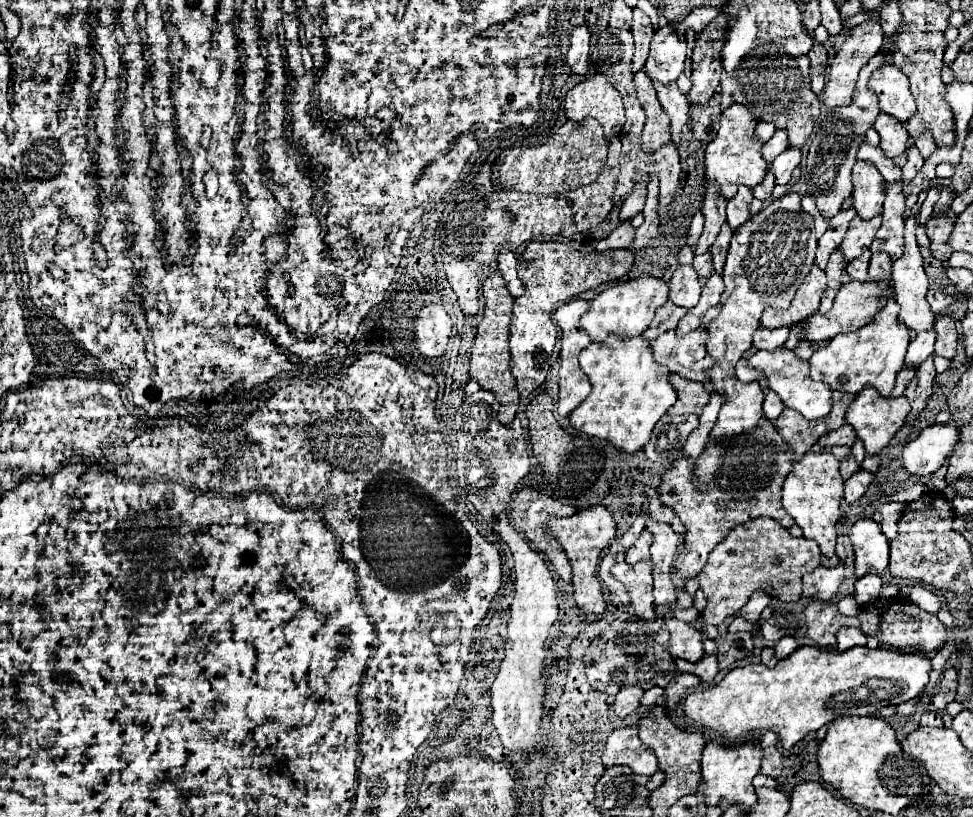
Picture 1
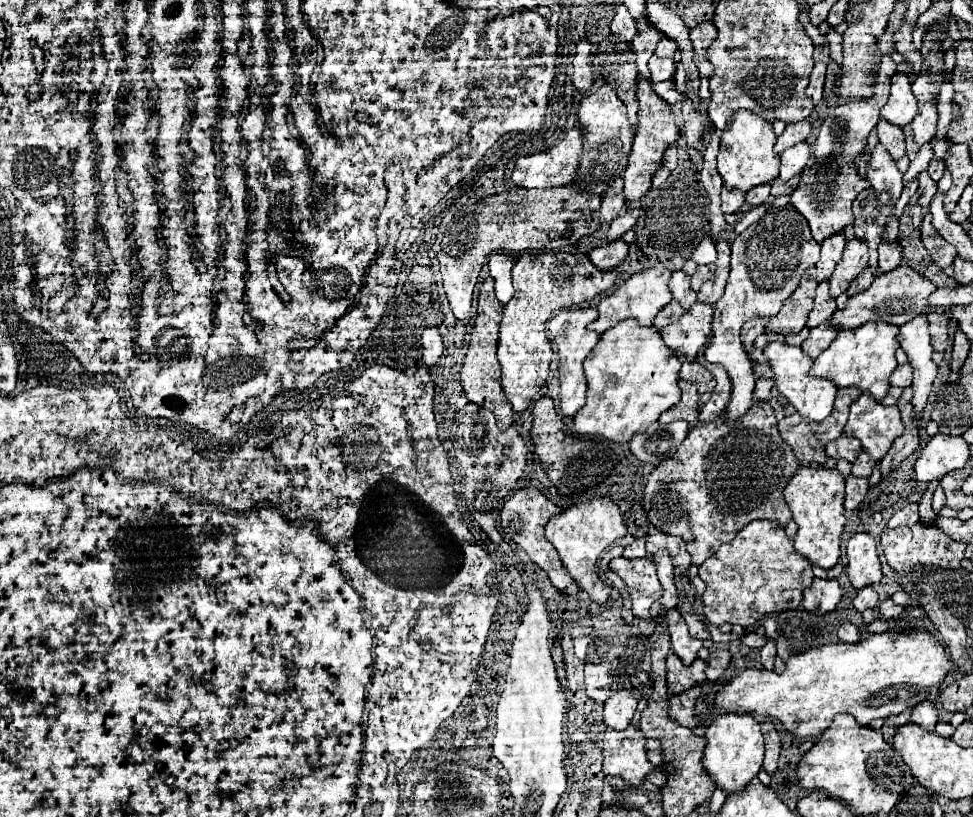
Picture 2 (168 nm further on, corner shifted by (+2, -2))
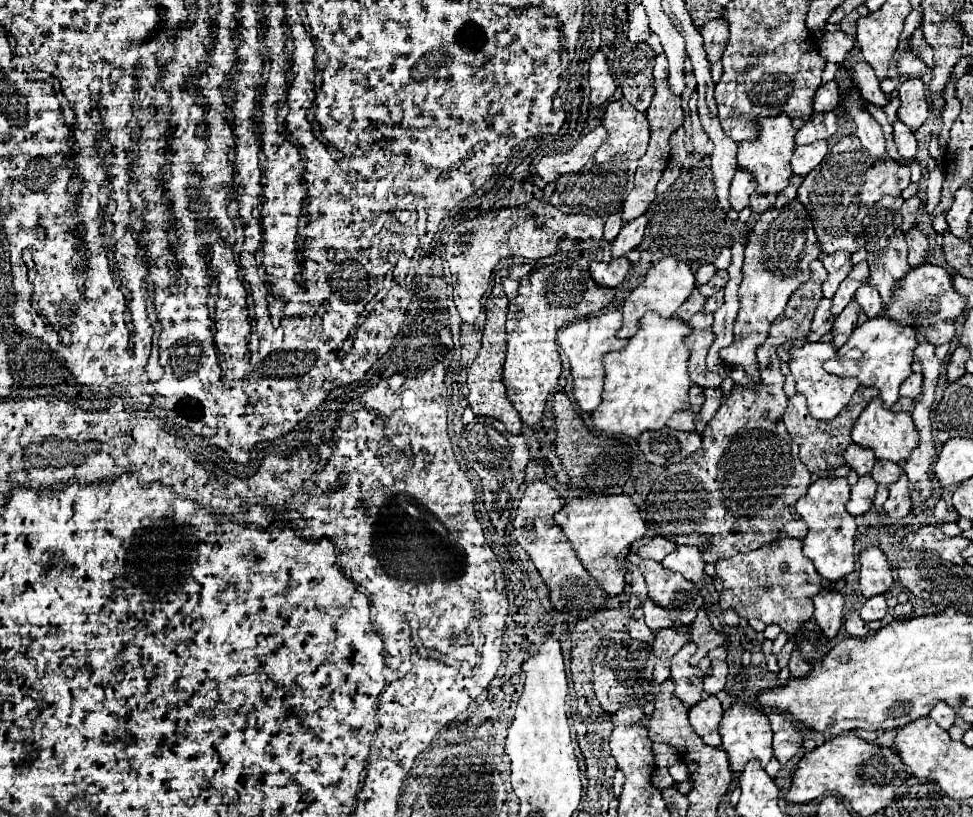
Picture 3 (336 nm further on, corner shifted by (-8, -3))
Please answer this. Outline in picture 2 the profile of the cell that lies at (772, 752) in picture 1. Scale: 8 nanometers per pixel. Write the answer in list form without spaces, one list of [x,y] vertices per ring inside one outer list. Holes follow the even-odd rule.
[[[776,728],[766,730],[766,752],[764,752],[764,770],[768,774],[776,772],[780,756],[780,734]]]

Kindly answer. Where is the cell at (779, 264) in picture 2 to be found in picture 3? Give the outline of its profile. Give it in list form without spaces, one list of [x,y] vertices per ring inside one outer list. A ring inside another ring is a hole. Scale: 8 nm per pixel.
[[[798,199],[782,209],[772,207],[760,215],[744,249],[744,277],[738,289],[740,311],[734,323],[734,341],[730,347],[720,349],[720,359],[728,367],[742,367],[752,381],[760,381],[756,347],[766,339],[770,323],[782,315],[790,295],[810,279],[810,263],[820,259],[820,255],[824,255],[824,251],[820,249],[812,221]]]

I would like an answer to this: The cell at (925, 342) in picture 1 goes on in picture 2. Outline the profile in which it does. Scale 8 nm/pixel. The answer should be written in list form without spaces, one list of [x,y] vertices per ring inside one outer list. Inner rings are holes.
[[[904,364],[904,366],[898,366],[892,376],[890,376],[890,386],[900,386],[900,388],[906,388],[912,384],[912,368],[910,364]]]

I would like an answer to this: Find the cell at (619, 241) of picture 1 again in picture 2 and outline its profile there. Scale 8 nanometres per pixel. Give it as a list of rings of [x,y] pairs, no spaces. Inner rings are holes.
[[[622,240],[610,242],[608,246],[602,248],[594,248],[588,258],[590,262],[594,262],[594,266],[598,266],[598,270],[614,270],[618,264],[622,264],[628,256],[628,244],[624,244]]]

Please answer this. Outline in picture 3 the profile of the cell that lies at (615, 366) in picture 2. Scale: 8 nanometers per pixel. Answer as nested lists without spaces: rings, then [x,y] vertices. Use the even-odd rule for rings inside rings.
[[[646,313],[640,319],[640,327],[628,345],[620,351],[612,351],[604,355],[604,393],[602,403],[592,411],[594,429],[602,433],[620,433],[628,437],[640,437],[644,431],[658,431],[666,425],[672,413],[688,409],[688,389],[692,385],[688,377],[688,347],[684,345],[684,335],[688,335],[690,327],[680,319],[662,319],[656,313]]]

